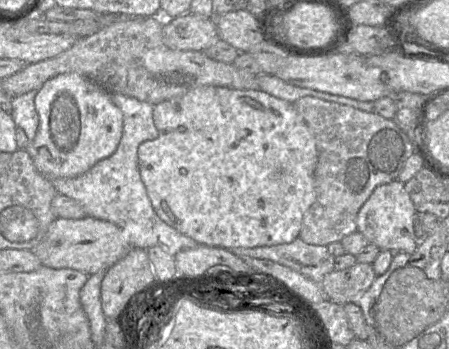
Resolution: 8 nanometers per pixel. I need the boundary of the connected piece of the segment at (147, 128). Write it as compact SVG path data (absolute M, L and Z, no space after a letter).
M112 94L112 101L123 113L123 133L116 151L110 157L98 161L82 175L51 179L57 193L78 201L84 207L87 216L115 224L130 248L147 250L158 246L175 256L180 250L202 245L179 233L158 217L141 180L138 147L141 143L158 137L153 120L154 105L123 94Z

